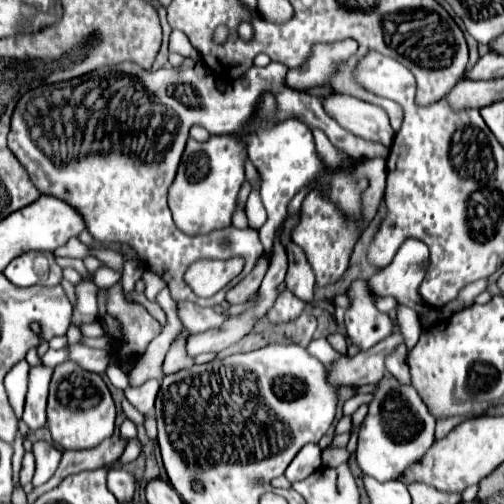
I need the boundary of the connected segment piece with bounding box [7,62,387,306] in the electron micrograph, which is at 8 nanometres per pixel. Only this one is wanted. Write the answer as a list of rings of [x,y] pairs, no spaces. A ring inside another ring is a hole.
[[[131,62],[105,66],[85,76],[53,84],[51,88],[35,88],[23,94],[11,116],[7,146],[25,166],[31,182],[41,194],[53,194],[83,214],[87,230],[99,242],[95,248],[117,250],[117,244],[129,244],[139,252],[149,270],[159,276],[169,276],[173,282],[181,282],[185,270],[197,260],[227,260],[241,256],[245,260],[241,276],[233,278],[231,284],[215,296],[199,298],[189,288],[187,292],[171,292],[175,300],[193,300],[199,306],[217,306],[225,300],[225,292],[251,272],[263,252],[263,246],[257,230],[251,228],[237,230],[229,226],[207,236],[187,236],[175,226],[167,206],[167,190],[175,178],[189,130],[193,126],[201,126],[209,130],[209,134],[239,132],[251,120],[261,92],[271,90],[279,104],[277,120],[297,116],[309,128],[321,128],[331,144],[351,158],[369,160],[385,158],[387,154],[383,144],[367,142],[343,130],[329,114],[325,114],[317,96],[287,88],[283,82],[285,74],[287,66],[281,62],[271,62],[265,68],[253,66],[245,76],[229,82],[225,92],[219,92],[211,68],[203,62],[195,64],[193,70],[173,68],[157,72],[145,72]],[[139,98],[165,106],[177,118],[177,128],[171,140],[159,144],[159,148],[155,146],[157,142],[139,142],[137,138],[135,112]],[[187,98],[197,100],[199,106],[187,106]]]

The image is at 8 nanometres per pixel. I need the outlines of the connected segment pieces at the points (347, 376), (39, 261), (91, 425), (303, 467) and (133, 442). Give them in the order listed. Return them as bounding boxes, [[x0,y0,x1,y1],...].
[[327,334,403,386],[3,250,63,286],[47,362,115,450],[285,444,321,482],[119,439,142,465]]

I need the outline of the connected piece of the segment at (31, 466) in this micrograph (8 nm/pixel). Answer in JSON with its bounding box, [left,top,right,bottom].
[19,452,35,486]

